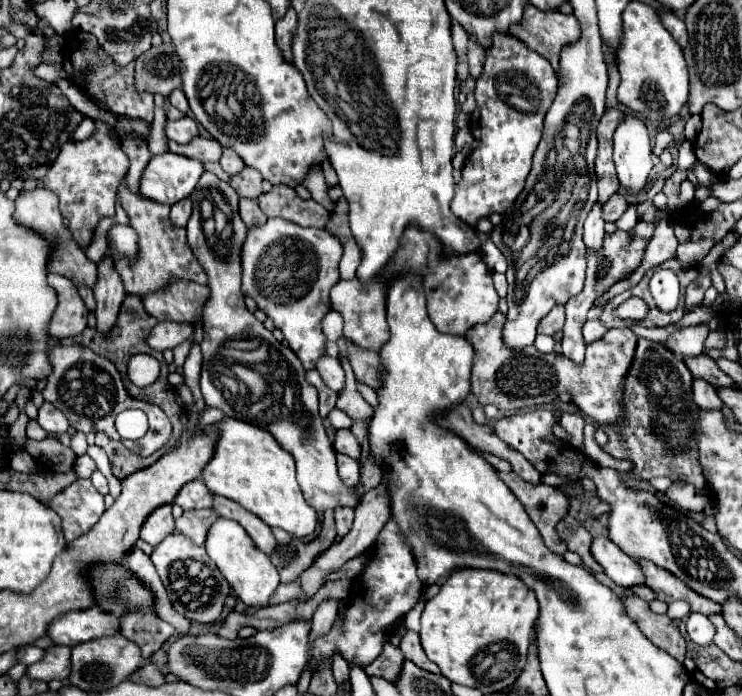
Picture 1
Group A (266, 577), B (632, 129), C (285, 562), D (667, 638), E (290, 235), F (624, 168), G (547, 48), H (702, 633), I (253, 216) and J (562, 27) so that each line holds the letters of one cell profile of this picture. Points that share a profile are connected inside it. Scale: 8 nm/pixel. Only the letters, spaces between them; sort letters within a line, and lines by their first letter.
A
B F
C
D
E
G J
H
I

